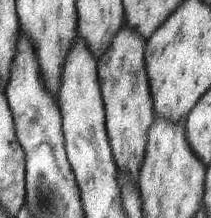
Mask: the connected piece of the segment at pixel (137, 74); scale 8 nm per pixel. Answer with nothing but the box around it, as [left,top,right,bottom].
[99,24,156,185]

